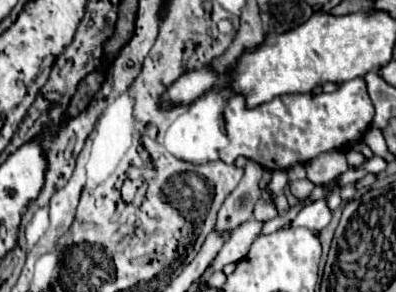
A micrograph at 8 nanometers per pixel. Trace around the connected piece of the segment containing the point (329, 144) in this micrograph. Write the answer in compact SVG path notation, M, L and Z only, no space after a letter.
M354 78L354 80L340 84L338 90L332 94L324 94L324 92L318 96L312 96L310 92L308 94L286 94L286 96L278 96L278 98L274 98L258 108L252 108L252 110L246 108L242 96L232 96L224 108L226 136L230 142L226 148L220 150L220 160L226 164L232 164L238 156L246 156L272 172L288 170L290 166L294 166L298 162L302 162L302 164L310 162L312 158L316 158L322 152L346 150L348 144L362 140L372 118L374 118L374 106L368 98L366 84L362 78Z

